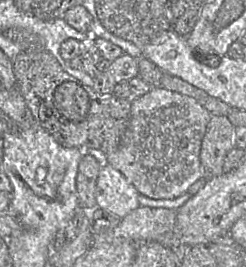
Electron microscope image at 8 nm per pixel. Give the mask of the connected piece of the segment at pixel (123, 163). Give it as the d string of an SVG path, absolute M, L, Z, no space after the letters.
M153 87L140 97L132 97L127 128L118 148L106 156L106 162L119 170L140 194L152 199L175 199L203 178L200 148L210 118L211 113L195 99L163 87Z

